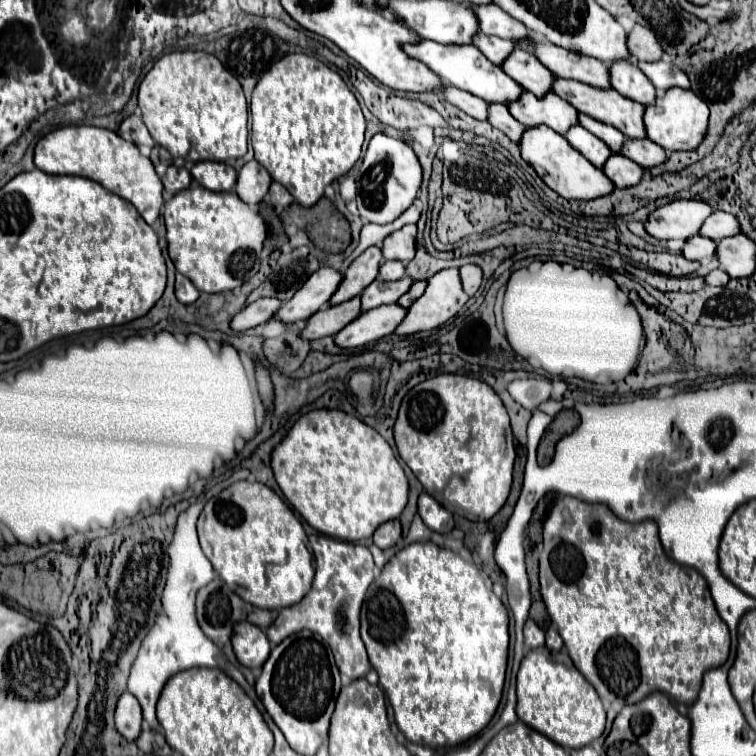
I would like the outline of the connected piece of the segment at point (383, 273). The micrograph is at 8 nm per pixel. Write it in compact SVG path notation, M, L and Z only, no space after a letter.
M387 260L387 262L383 262L383 266L379 270L379 276L383 280L399 280L399 278L405 276L405 264L395 262L395 260Z

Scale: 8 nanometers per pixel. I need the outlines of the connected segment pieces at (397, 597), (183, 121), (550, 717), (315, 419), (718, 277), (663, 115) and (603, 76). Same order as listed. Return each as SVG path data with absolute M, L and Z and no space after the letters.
M413 542L413 544L405 546L403 550L399 550L395 554L395 558L391 558L391 562L387 562L381 576L369 586L369 592L363 602L363 610L361 610L361 638L367 646L369 662L375 668L375 672L379 674L379 684L385 690L385 694L389 696L389 702L395 710L395 722L409 742L431 746L431 748L459 746L459 744L467 742L469 738L477 736L491 722L491 718L501 702L503 684L505 684L507 652L509 652L509 614L507 614L507 608L503 606L503 602L493 594L493 590L487 588L483 576L479 574L479 568L473 562L467 562L461 556L457 556L455 552L441 548L433 542Z
M177 50L161 56L139 84L139 108L149 134L167 148L173 158L191 162L241 158L247 152L247 104L239 80L219 62L217 56L201 50Z
M545 646L525 654L517 674L517 716L539 734L563 748L583 748L605 730L605 710L595 688L573 666L565 650L551 652Z
M311 410L301 416L287 438L273 450L271 468L281 492L309 526L347 542L369 538L381 524L399 518L409 498L407 476L385 438L359 418L341 410Z
M721 268L713 270L713 272L707 276L707 284L709 284L709 286L725 286L729 280L731 280L731 276L729 276L725 270L721 270Z
M683 88L667 90L663 96L657 96L653 106L647 106L645 110L645 128L649 140L653 140L655 144L663 146L669 152L695 150L707 132L707 120L709 120L707 104L697 94Z
M535 38L529 40L527 50L531 50L539 58L539 62L559 78L571 78L571 80L589 84L593 88L611 88L609 66L595 58L569 52L565 48L559 48Z

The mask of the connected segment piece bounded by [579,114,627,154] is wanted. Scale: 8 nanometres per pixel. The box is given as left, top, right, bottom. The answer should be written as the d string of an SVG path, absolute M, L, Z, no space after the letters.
M579 114L579 124L583 128L587 128L591 134L595 134L597 138L601 138L613 150L613 154L619 154L621 148L623 148L623 142L627 140L617 128L613 128L609 124L603 124L603 122L587 116L587 114Z

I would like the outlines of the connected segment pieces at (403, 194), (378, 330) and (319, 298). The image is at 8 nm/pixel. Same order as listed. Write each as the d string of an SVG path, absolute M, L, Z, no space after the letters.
M375 134L365 152L363 164L359 166L357 180L357 206L363 220L373 224L389 224L399 218L417 198L421 188L423 170L413 148L397 138L389 138L385 134Z
M397 302L365 310L335 336L335 342L341 348L359 348L365 344L373 344L379 338L393 334L405 316L407 308L399 306Z
M319 268L315 274L309 276L309 280L295 292L295 296L289 302L283 302L281 310L275 314L275 320L287 324L307 320L311 314L329 304L341 280L343 272L335 268Z

